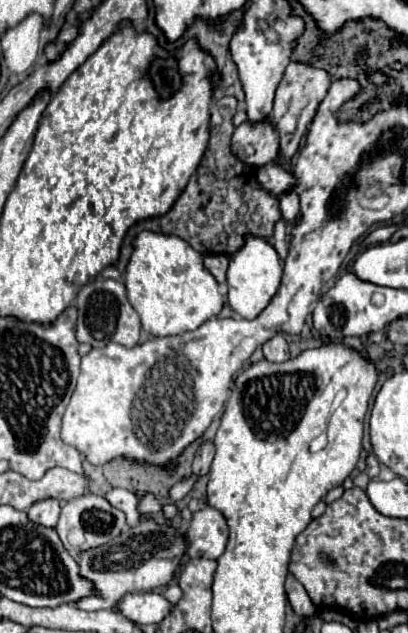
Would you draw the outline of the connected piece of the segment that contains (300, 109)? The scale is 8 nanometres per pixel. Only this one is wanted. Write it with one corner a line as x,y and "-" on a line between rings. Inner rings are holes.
290,63
286,67
286,73
284,73
280,85
278,85
278,91
276,91
274,111
270,115
270,123
274,125
274,129
280,135
280,151
278,151
278,157
276,157
278,165
286,165
296,155
300,137
308,129
308,125
310,125
320,101
324,99
328,87
330,87
330,77
322,69
306,67
306,65
300,65
300,63

